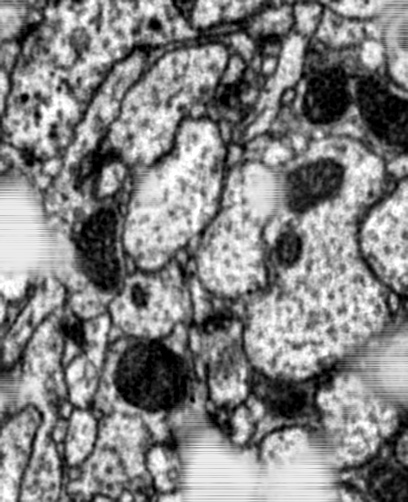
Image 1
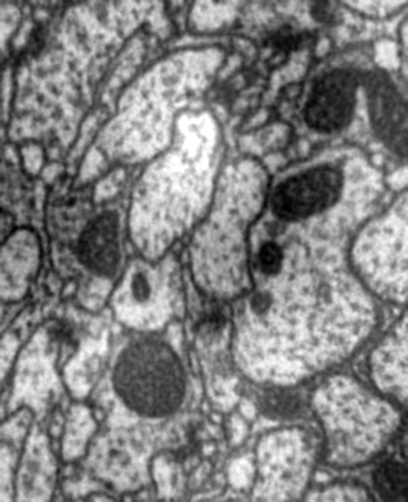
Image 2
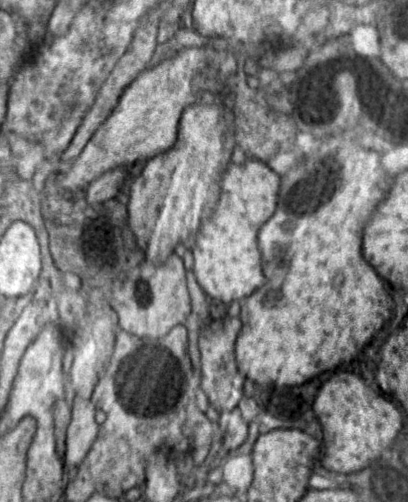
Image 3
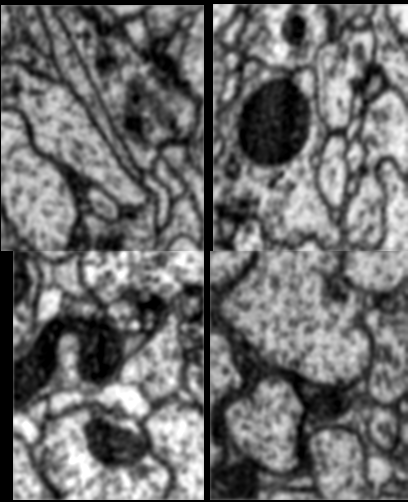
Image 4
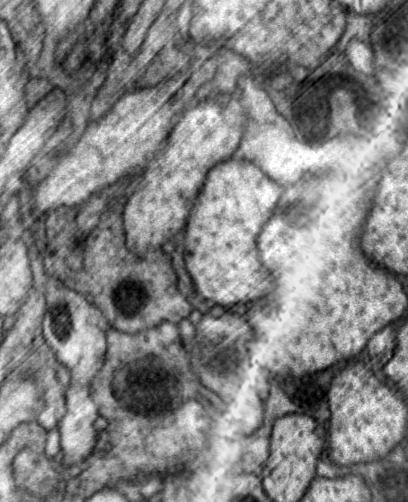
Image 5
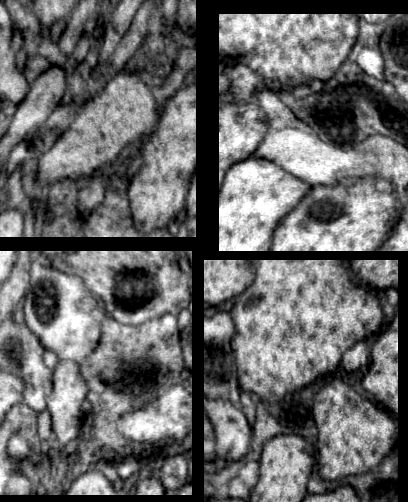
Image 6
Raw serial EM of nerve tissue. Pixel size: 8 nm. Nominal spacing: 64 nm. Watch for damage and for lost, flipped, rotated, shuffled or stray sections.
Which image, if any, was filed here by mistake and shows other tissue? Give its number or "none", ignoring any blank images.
none

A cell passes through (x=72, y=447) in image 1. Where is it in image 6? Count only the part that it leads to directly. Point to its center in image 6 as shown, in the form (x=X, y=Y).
(x=65, y=408)

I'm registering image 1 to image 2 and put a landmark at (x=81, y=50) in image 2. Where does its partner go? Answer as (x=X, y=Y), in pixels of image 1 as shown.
(x=81, y=52)

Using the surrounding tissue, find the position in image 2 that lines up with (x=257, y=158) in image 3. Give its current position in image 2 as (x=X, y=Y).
(x=252, y=154)

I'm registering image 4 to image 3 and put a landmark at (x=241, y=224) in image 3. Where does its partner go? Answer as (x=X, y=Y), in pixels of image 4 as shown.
(x=188, y=466)

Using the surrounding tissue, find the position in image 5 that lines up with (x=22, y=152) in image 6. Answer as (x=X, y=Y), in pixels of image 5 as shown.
(x=16, y=182)

